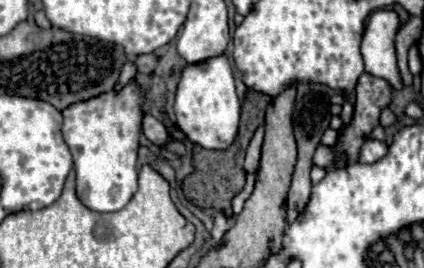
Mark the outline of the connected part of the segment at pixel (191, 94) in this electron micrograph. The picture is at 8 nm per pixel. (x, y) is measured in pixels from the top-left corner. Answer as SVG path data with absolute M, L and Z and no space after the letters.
M216 55L200 63L188 63L174 95L176 125L186 137L204 149L226 149L234 143L240 123L240 101L234 87L234 77L226 55Z

